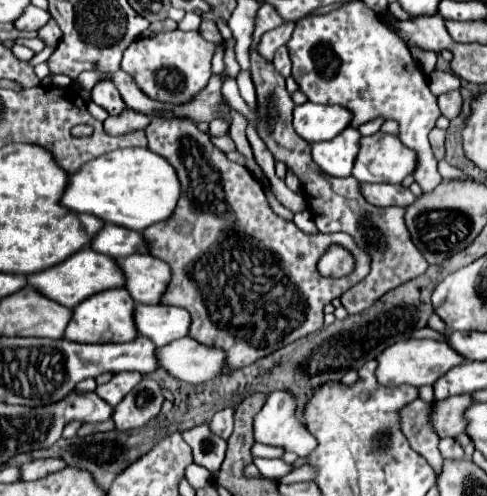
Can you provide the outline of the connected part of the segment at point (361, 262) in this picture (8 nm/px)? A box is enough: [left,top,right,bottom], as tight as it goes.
[142,117,370,375]

